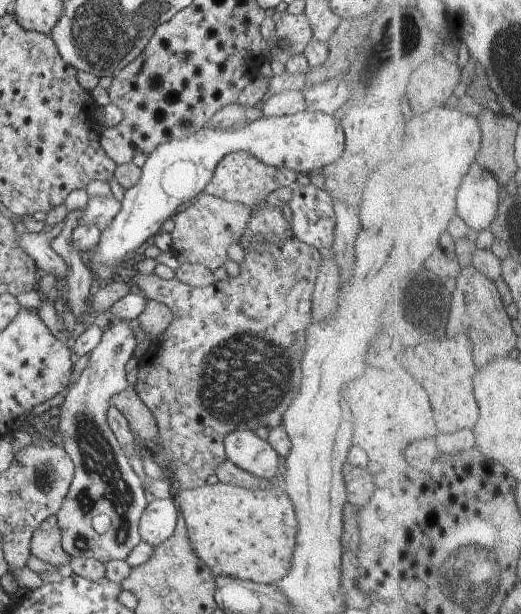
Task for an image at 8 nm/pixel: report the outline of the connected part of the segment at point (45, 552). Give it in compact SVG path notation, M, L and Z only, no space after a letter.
M56 515L43 520L30 540L30 554L41 558L55 569L66 572L71 557L61 548L61 531Z

